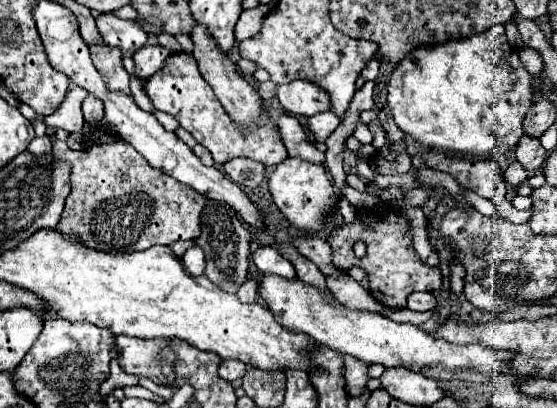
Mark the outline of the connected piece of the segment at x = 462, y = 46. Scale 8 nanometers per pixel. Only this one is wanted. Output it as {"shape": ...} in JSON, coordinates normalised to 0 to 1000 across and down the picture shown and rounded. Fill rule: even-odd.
{"shape":[[[887,61],[869,81],[829,100],[801,100],[801,110],[772,110],[732,130],[700,189],[697,262],[711,306],[765,360],[837,385],[876,385],[894,375],[898,341],[930,346],[941,331],[937,297],[955,257],[952,203],[955,184],[937,164],[930,125],[919,125],[908,100],[905,61]]]}

